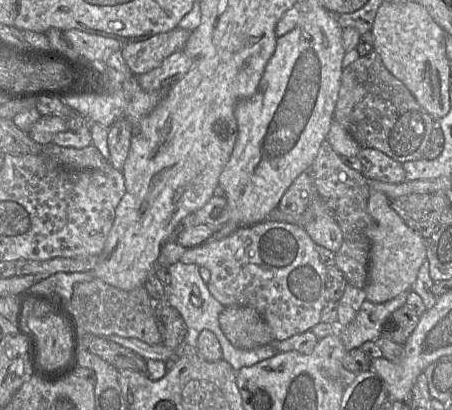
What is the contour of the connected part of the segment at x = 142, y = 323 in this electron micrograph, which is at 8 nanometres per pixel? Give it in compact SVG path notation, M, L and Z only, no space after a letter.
M101 279L74 284L69 309L76 318L81 333L109 337L118 335L139 339L149 345L162 342L155 317L155 301L145 286L125 291L111 286Z

